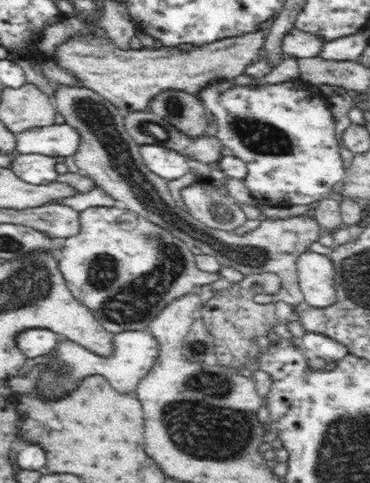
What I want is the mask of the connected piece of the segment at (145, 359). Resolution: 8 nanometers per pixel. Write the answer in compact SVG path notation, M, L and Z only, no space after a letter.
M148 330L117 333L114 336L113 342L112 354L100 355L88 351L86 347L82 347L79 343L61 338L56 346L56 355L51 356L39 365L41 367L40 382L34 386L36 392L42 394L44 398L58 398L58 396L64 396L70 390L74 390L84 376L100 374L118 392L132 393L136 385L139 384L152 366L154 366L158 354L160 354L159 344Z

